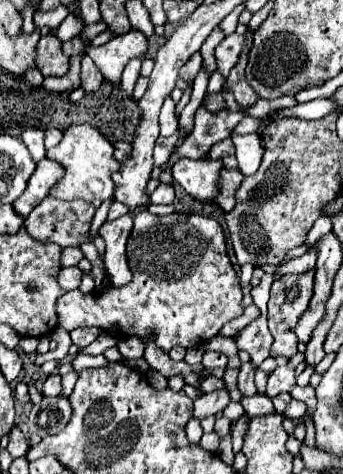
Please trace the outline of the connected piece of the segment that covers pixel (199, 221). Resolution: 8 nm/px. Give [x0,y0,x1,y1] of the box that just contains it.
[55,210,243,352]

